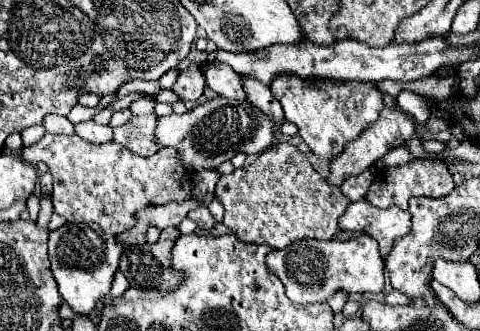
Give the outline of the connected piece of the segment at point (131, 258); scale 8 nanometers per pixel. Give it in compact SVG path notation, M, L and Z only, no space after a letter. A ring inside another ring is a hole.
M177 227L161 231L157 243L127 247L121 257L119 271L127 277L131 287L153 287L157 291L173 291L183 281L177 269L173 269L169 257L175 241L181 237Z

